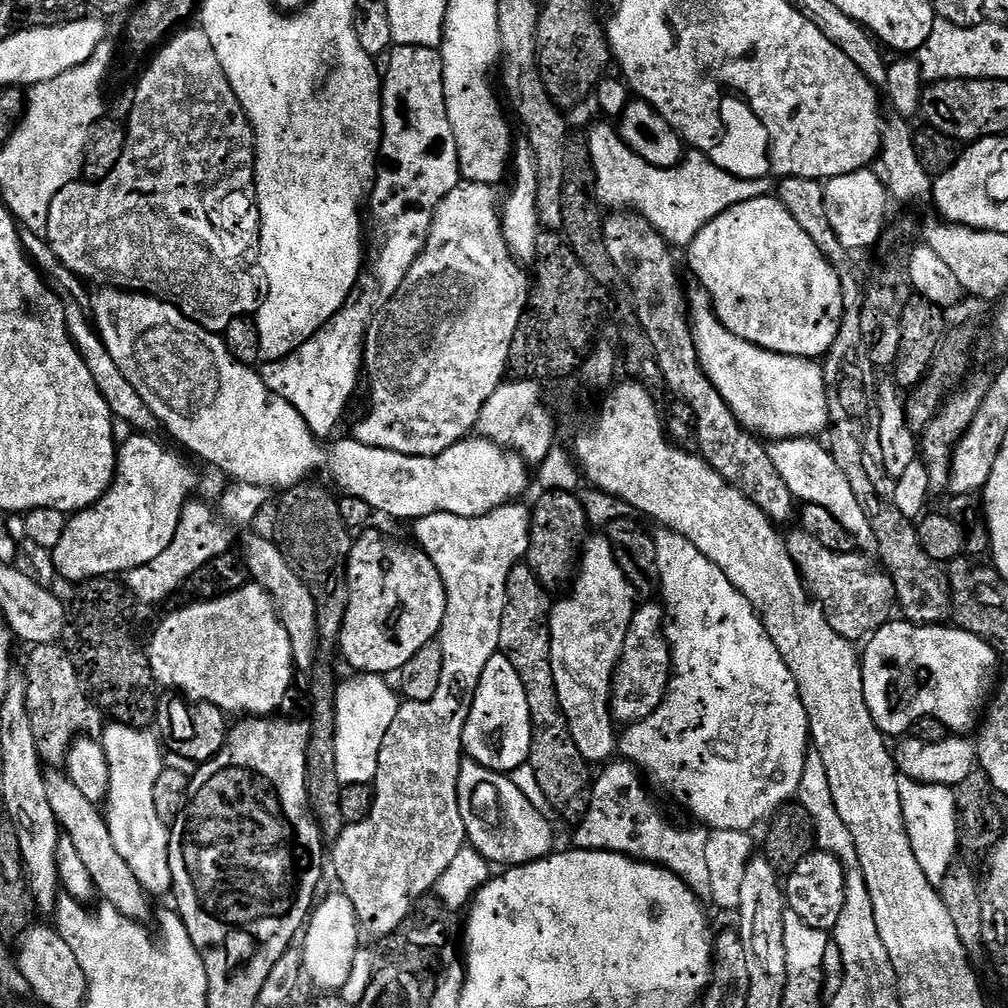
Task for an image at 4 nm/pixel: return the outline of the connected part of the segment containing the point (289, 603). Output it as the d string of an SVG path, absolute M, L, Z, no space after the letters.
M248 536L244 540L242 557L248 567L248 575L257 584L261 584L276 601L276 613L290 634L292 659L295 667L311 669L317 663L316 609L318 596L308 589L303 575L285 556L283 547L275 539L267 540L264 536Z

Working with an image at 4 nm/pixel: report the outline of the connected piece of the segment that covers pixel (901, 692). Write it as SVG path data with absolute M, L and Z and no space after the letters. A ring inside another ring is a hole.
M896 618L883 624L863 645L860 669L866 706L885 737L903 737L916 720L936 716L944 700L940 692L952 692L950 728L953 733L968 734L972 727L977 727L980 703L989 699L998 680L998 653L981 636L970 634L965 628L944 627L910 624Z

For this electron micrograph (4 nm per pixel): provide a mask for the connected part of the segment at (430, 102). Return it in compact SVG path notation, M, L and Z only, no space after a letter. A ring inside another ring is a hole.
M402 44L393 47L387 59L388 58L388 69L385 67L382 72L382 95L384 97L382 118L384 119L384 132L380 136L380 154L378 157L378 167L376 169L376 183L372 185L370 205L372 204L372 216L376 219L376 228L380 231L380 240L384 243L380 248L380 272L384 275L386 283L393 283L392 285L395 285L397 282L403 280L406 274L410 274L410 266L414 266L416 259L424 253L424 247L426 246L428 235L434 222L434 214L438 210L442 198L446 198L446 194L450 194L450 190L454 190L462 183L462 177L460 175L458 146L454 142L454 130L450 126L450 118L446 110L446 98L444 97L444 63L442 62L439 51L434 48L427 48L426 46L406 46Z

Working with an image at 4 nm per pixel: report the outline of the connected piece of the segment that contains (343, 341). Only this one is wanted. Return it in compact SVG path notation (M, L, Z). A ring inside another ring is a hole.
M351 308L332 317L325 327L318 329L302 347L284 360L271 361L267 365L268 372L263 373L269 393L293 404L316 438L325 438L339 426L356 392L356 383L362 380L364 339L360 332L356 332L356 324L369 322L370 312L364 308ZM336 332L344 332L344 336L336 336ZM336 344L340 344L340 348L336 348ZM332 348L336 348L336 352L332 352Z

